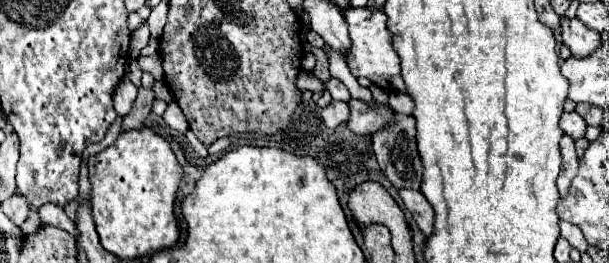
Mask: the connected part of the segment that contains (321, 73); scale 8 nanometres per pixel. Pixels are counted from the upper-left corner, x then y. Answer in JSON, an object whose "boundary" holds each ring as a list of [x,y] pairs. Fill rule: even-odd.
{"boundary":[[[309,44],[303,45],[303,50],[305,52],[310,52],[315,55],[315,59],[317,59],[317,65],[315,65],[315,69],[313,69],[313,75],[323,83],[323,87],[325,87],[325,91],[327,91],[327,81],[329,81],[329,69],[327,69],[327,55],[321,51],[321,49],[315,49]]]}

